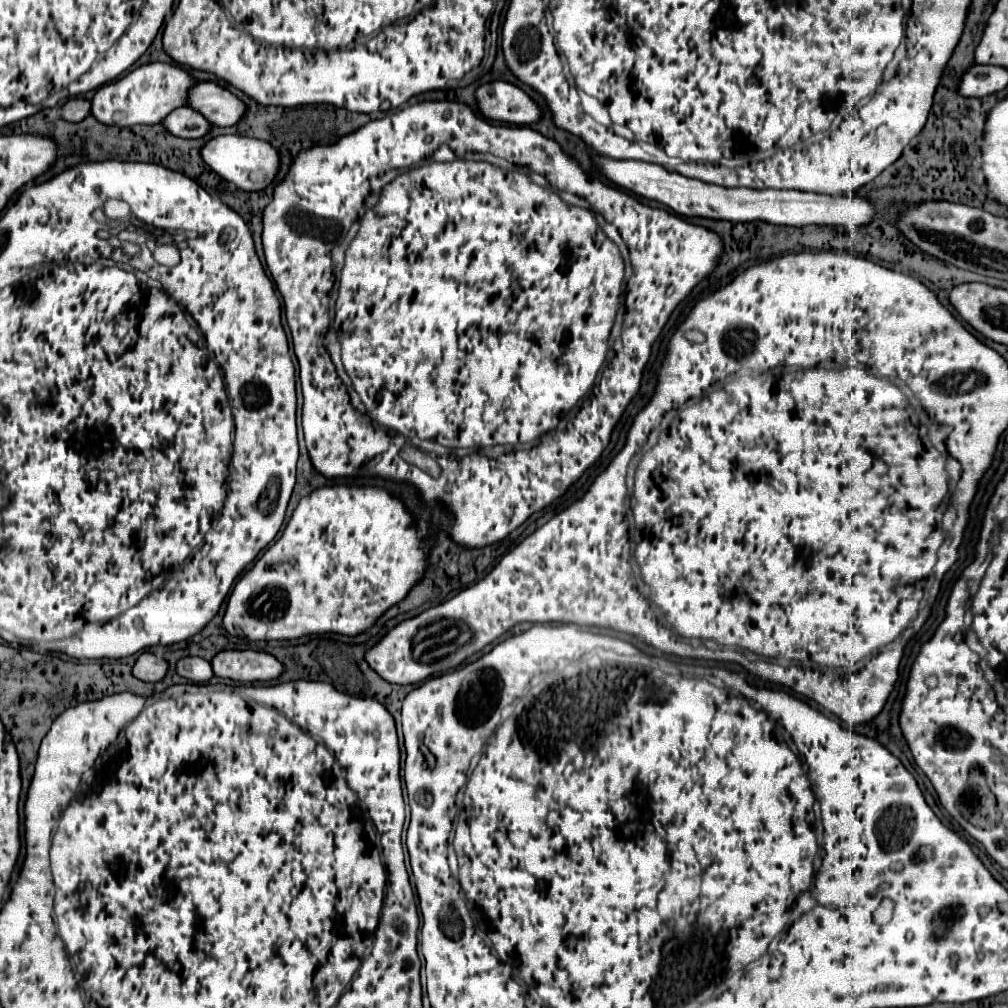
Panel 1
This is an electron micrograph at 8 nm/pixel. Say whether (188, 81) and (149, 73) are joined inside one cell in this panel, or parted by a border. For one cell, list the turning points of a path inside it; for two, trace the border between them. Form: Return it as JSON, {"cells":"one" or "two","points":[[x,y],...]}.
{"cells":"one","points":[[170,72]]}

